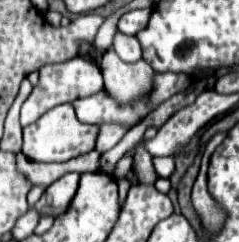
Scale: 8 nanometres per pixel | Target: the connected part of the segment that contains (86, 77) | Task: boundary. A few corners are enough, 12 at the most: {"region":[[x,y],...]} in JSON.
{"region":[[76,56],[44,66],[24,106],[96,94],[102,72]]}

